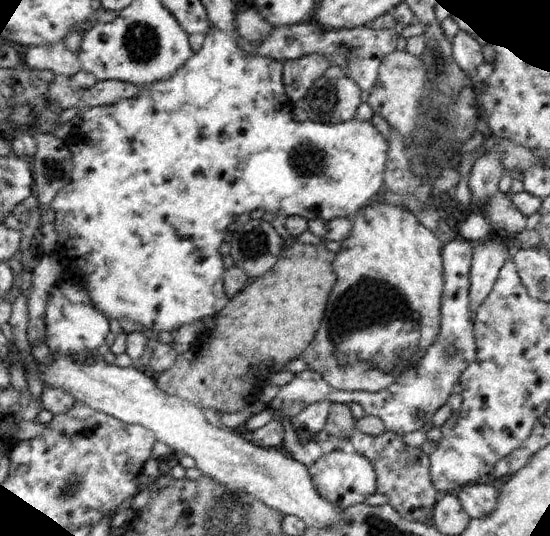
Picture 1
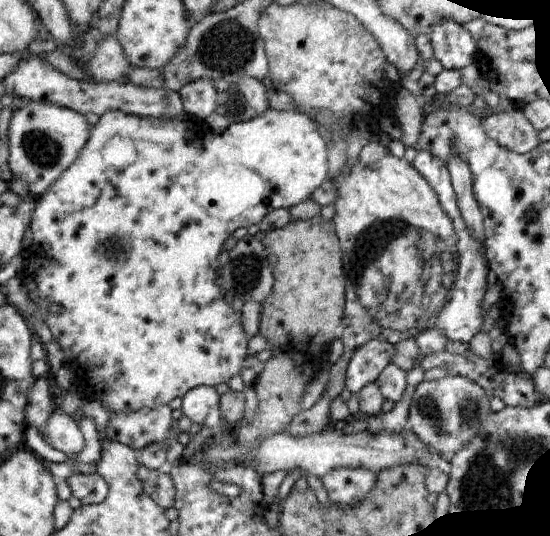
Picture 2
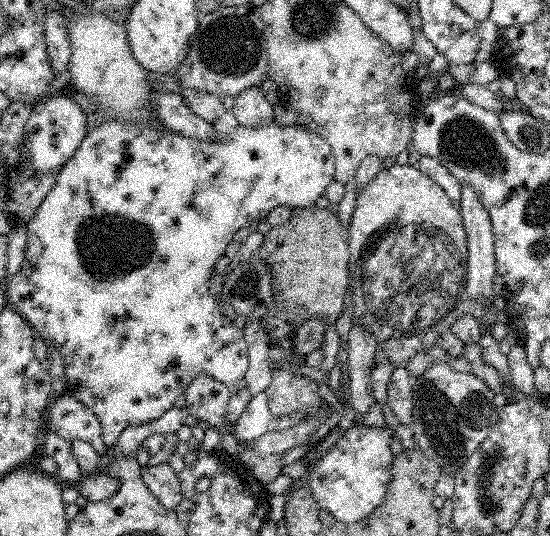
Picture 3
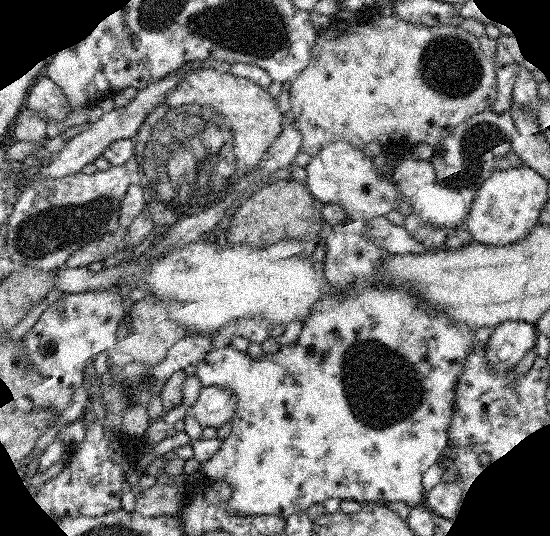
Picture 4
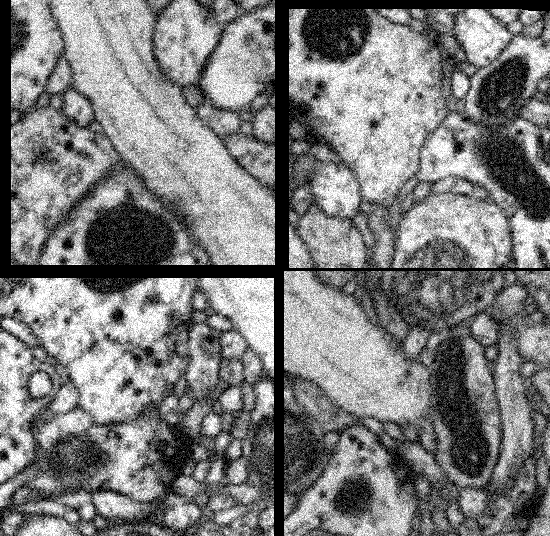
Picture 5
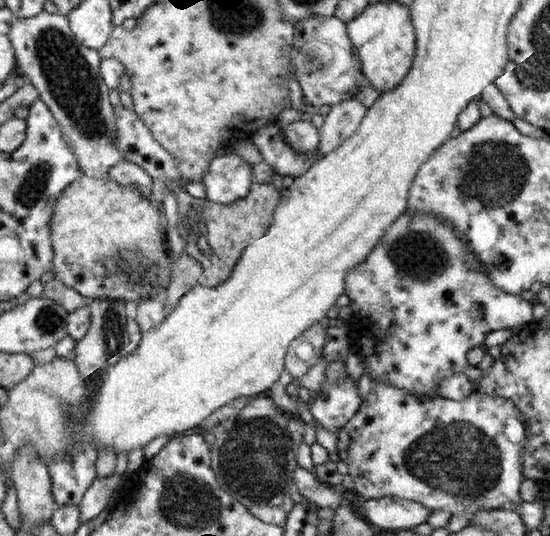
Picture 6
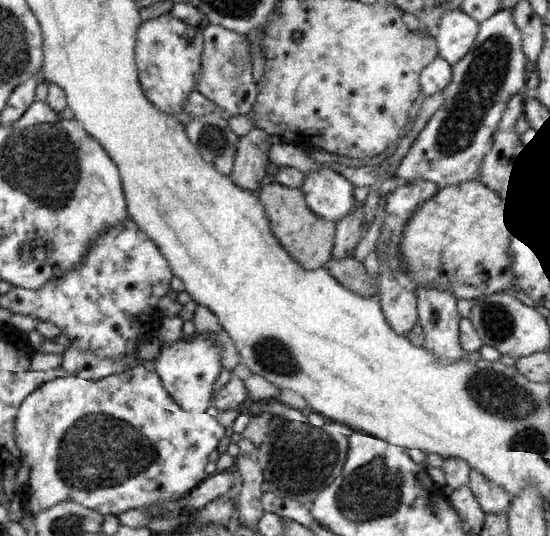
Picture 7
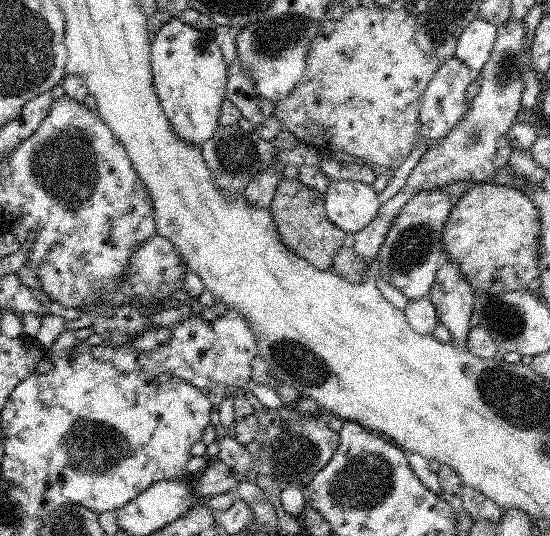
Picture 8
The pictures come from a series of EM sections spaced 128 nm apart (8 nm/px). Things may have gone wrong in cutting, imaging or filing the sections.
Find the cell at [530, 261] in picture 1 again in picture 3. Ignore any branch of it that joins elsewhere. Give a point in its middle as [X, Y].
[528, 134]

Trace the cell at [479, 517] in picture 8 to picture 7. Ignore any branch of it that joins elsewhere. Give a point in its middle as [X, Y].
[492, 501]

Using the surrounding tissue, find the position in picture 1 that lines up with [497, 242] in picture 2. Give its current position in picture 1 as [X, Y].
[477, 364]

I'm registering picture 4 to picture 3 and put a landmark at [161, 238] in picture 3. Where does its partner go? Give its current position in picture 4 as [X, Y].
[356, 344]

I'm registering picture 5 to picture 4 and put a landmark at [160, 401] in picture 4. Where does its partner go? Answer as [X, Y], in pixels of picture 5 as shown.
[242, 435]

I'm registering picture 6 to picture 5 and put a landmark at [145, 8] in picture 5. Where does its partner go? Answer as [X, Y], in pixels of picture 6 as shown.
[427, 2]

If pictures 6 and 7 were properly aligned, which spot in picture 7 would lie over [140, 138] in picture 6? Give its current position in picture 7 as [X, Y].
[406, 145]

